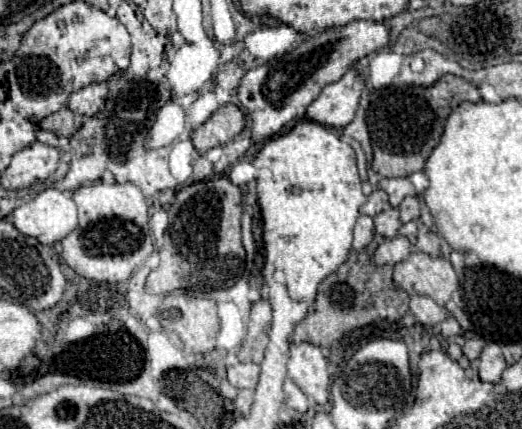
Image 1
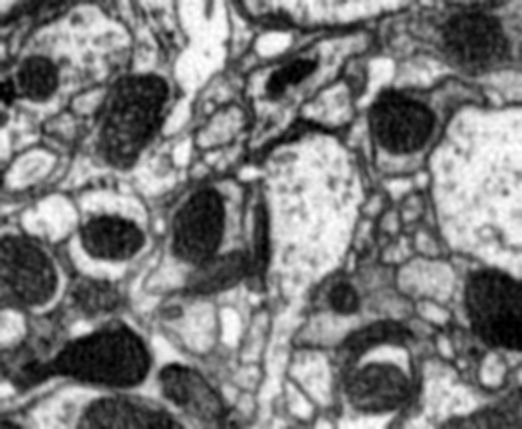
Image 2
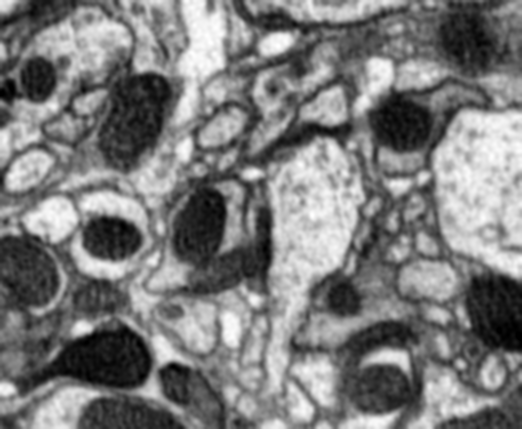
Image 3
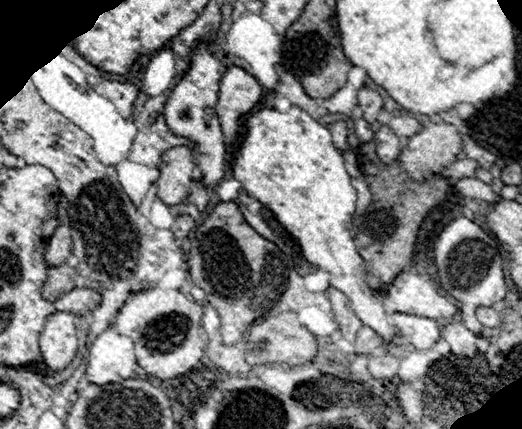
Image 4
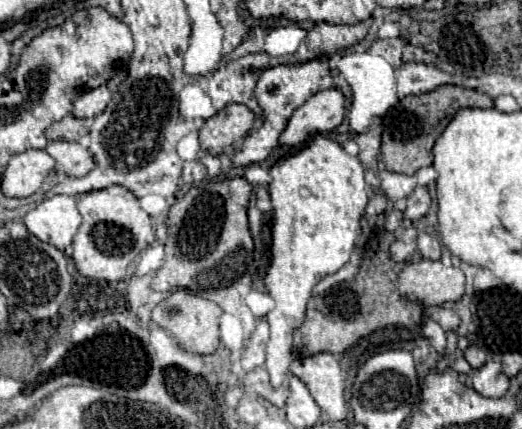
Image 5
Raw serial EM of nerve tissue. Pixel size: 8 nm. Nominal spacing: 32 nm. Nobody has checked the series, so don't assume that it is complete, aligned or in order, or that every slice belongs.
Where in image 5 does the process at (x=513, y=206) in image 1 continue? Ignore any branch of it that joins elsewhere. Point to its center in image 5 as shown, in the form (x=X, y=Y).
(x=516, y=191)

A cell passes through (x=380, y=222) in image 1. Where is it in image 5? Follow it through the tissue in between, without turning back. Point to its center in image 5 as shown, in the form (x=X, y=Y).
(x=393, y=220)

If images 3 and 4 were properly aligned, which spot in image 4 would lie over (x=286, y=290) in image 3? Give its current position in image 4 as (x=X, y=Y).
(x=330, y=254)

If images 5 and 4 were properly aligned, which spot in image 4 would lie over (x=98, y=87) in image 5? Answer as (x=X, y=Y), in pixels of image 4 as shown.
(x=55, y=230)

